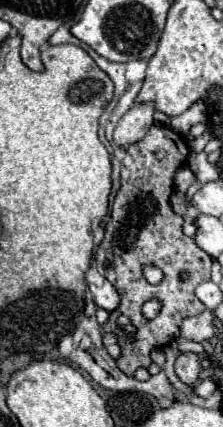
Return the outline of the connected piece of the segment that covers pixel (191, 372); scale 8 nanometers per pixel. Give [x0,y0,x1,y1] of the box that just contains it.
[176,352,200,386]

